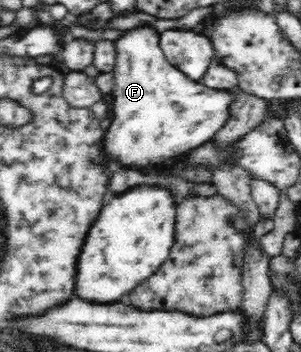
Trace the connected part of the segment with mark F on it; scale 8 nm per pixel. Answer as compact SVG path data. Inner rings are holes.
M142 25L123 32L123 34L116 40L117 46L117 64L114 65L112 74L114 75L113 83L113 107L111 107L111 125L109 129L104 132L102 137L102 151L101 160L104 160L104 165L113 169L116 165L123 165L127 169L143 170L147 167L153 169L153 165L161 165L161 163L172 163L189 150L195 149L198 145L201 145L204 141L214 137L225 122L229 121L229 107L231 107L231 96L229 91L215 90L206 87L204 84L189 80L176 66L169 64L169 61L165 58L161 47L159 46L159 33L155 28L149 25Z

